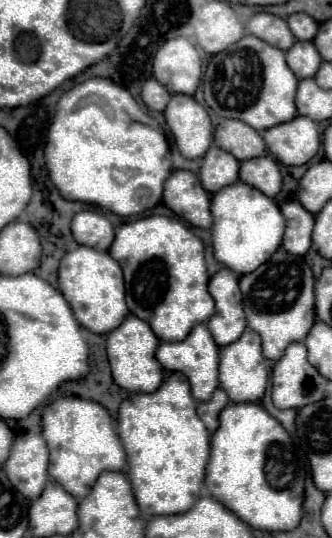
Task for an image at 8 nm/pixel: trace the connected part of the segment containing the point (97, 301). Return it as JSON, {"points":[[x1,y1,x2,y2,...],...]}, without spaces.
{"points":[[78,247,66,253,58,267,58,287,64,299,68,299,76,321,92,333,110,333,128,315,122,271,120,265,108,253,96,251,92,247]]}

